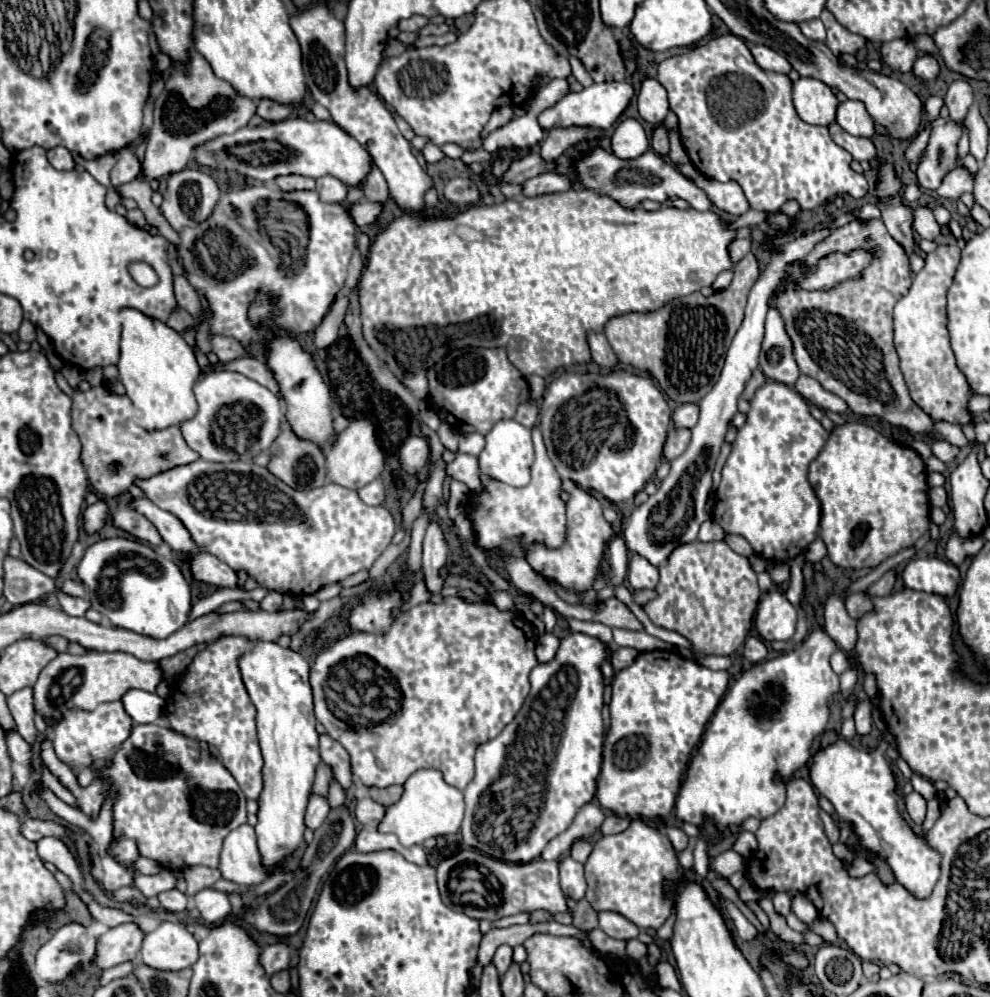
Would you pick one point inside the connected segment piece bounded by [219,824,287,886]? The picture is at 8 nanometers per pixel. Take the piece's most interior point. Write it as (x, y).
(241, 863)

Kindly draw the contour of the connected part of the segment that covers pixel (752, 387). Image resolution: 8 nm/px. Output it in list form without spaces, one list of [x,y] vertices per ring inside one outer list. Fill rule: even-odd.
[[[757,368],[755,374],[751,376],[749,384],[747,384],[747,400],[751,400],[751,396],[755,394],[755,390],[757,390],[761,384],[765,384],[765,376],[763,376],[763,372]]]

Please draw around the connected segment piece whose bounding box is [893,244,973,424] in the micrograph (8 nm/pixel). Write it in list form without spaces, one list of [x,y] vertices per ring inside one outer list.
[[[939,244],[933,252],[927,254],[925,266],[913,276],[909,292],[895,304],[893,328],[895,350],[899,354],[901,370],[913,402],[933,420],[967,424],[971,422],[971,416],[965,410],[965,404],[973,396],[973,392],[965,376],[957,368],[955,354],[949,342],[945,312],[945,294],[953,282],[953,274],[959,260],[961,250],[957,244]]]

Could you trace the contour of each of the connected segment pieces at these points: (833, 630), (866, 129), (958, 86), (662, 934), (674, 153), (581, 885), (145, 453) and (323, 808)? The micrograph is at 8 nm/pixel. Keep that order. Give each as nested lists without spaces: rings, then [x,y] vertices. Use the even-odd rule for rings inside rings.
[[[831,596],[825,604],[825,632],[839,642],[839,646],[847,652],[853,650],[857,640],[855,620],[849,616],[843,600],[839,596]]]
[[[855,100],[841,102],[837,108],[837,124],[853,136],[873,138],[875,134],[873,118],[867,114],[863,102],[855,102]]]
[[[957,80],[949,86],[949,92],[945,96],[945,106],[949,110],[949,118],[955,118],[955,122],[965,124],[965,116],[973,104],[973,90],[967,82]]]
[[[672,907],[671,916],[666,920],[666,922],[661,926],[656,935],[660,939],[670,939],[672,936],[672,930],[675,923],[675,909]]]
[[[676,130],[670,131],[669,140],[670,140],[670,151],[668,157],[671,160],[672,164],[676,167],[679,167],[689,162],[690,159],[683,147],[679,132]]]
[[[571,856],[563,858],[559,862],[559,876],[561,876],[561,888],[567,898],[571,898],[575,902],[585,898],[587,882],[585,882],[585,874],[583,874],[583,864],[575,862]]]
[[[105,386],[89,388],[87,392],[73,392],[71,420],[73,430],[81,440],[81,462],[85,466],[91,488],[103,498],[117,498],[135,484],[139,478],[151,478],[163,470],[191,464],[199,458],[181,436],[179,426],[163,430],[145,430],[131,418],[133,406],[127,396],[113,394]]]
[[[311,794],[309,806],[307,806],[307,814],[305,814],[305,826],[311,828],[311,830],[317,830],[325,822],[329,812],[331,812],[331,808],[329,808],[327,798]]]

